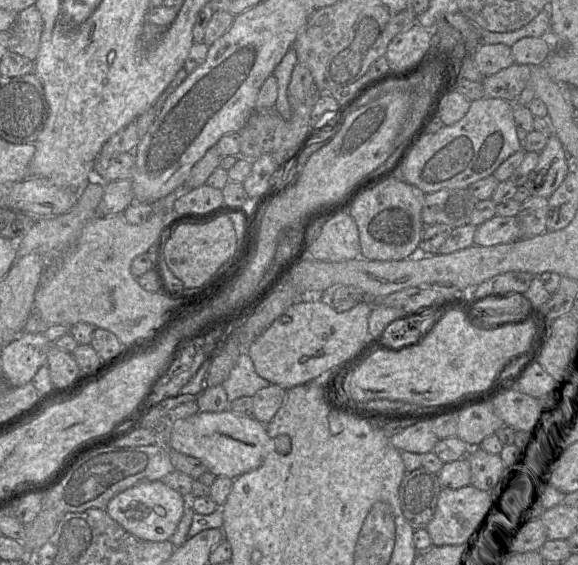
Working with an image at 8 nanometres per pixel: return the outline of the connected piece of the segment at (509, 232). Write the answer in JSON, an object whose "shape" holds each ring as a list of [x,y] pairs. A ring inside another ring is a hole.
{"shape":[[[495,215],[477,226],[474,245],[493,246],[514,242],[520,238],[518,218]]]}

